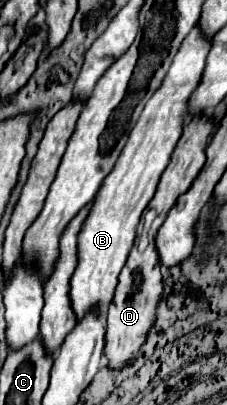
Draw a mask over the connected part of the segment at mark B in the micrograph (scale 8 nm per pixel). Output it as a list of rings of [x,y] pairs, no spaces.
[[[192,28],[180,46],[168,76],[144,106],[142,116],[130,132],[128,144],[124,146],[114,170],[106,176],[96,196],[92,212],[78,236],[78,266],[70,280],[70,300],[78,318],[84,316],[84,312],[94,304],[100,304],[100,308],[106,310],[106,306],[112,302],[118,274],[132,248],[140,216],[154,196],[158,180],[168,166],[170,154],[182,136],[184,116],[188,116],[186,100],[200,82],[208,50],[210,40],[204,40],[200,30]]]

